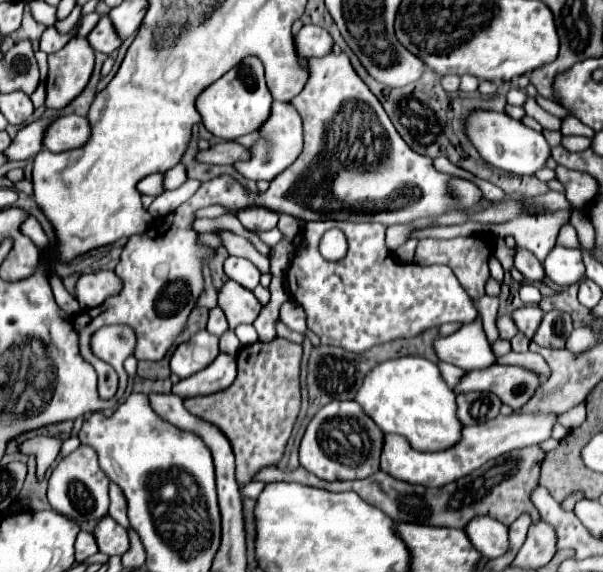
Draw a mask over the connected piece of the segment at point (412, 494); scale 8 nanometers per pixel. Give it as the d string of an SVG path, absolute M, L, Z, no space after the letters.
M539 445L515 449L515 451L509 451L501 457L497 457L497 459L491 459L479 471L473 471L473 475L467 475L465 479L459 479L457 483L447 483L445 487L439 487L439 489L413 487L409 483L401 483L401 481L393 479L391 475L385 475L383 471L377 471L377 473L373 473L365 479L357 479L357 481L329 483L329 481L317 479L303 467L299 467L295 471L281 471L279 467L265 467L265 471L261 471L257 475L257 481L265 481L265 483L297 481L297 483L327 489L327 491L355 491L361 499L383 509L389 517L393 517L399 523L419 523L419 525L433 525L433 527L465 529L467 523L479 515L489 515L489 517L501 521L503 525L511 525L523 513L529 513L531 521L537 523L541 519L541 515L531 501L531 493L539 485L539 471L541 471L541 463L543 463L545 455L547 453Z

